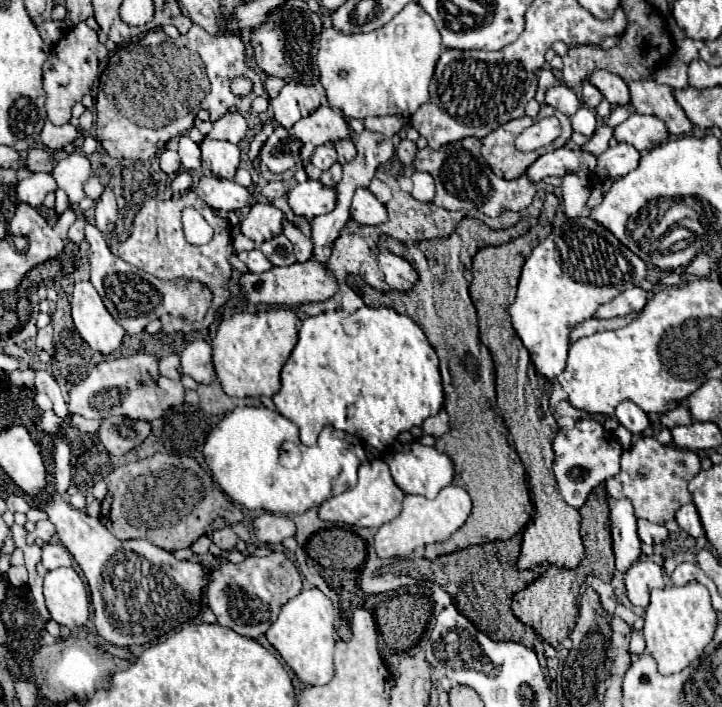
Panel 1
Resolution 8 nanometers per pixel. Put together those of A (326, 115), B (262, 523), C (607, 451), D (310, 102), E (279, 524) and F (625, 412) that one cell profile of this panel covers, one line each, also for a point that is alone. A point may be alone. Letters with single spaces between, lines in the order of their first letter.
A
B E
C
D
F

